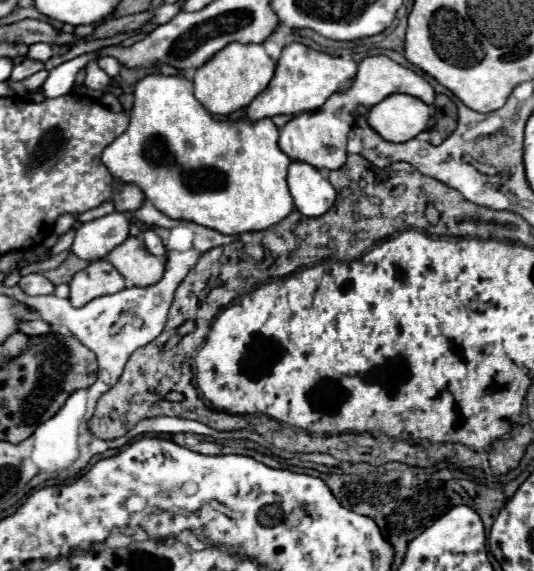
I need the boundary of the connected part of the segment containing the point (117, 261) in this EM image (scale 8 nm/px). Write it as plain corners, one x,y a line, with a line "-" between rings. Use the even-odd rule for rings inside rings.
140,236
124,240
106,256
106,260
126,278
128,284
142,288
156,284
166,268
164,258
150,254

